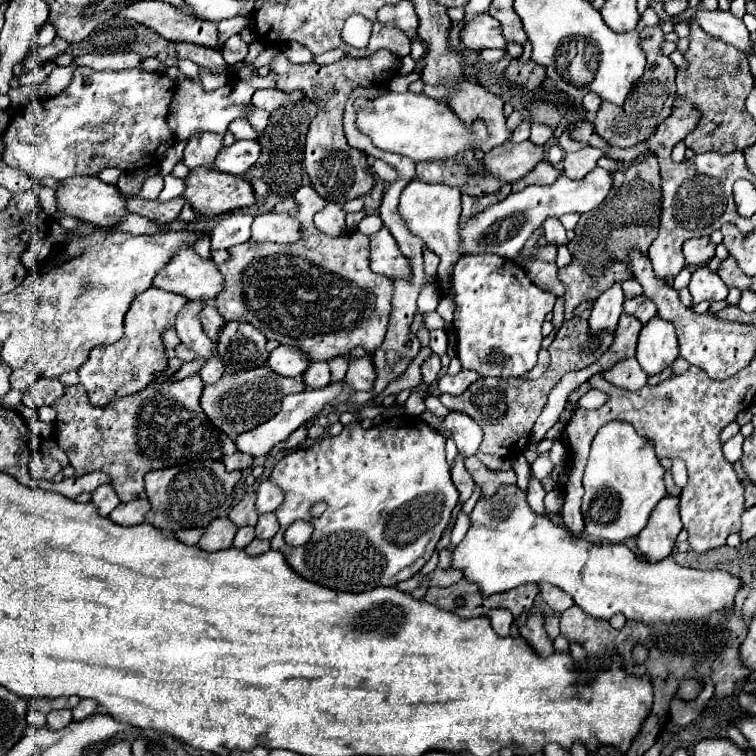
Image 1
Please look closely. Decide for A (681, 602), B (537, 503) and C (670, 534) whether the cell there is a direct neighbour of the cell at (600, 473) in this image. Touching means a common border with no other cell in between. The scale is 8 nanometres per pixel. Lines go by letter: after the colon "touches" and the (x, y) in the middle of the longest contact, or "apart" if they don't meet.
A: touches (608, 543)
B: apart
C: touches (649, 517)

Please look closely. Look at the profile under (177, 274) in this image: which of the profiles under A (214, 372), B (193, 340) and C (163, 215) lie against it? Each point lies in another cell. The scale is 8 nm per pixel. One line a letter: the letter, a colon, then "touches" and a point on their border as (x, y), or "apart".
A: apart
B: touches (197, 300)
C: apart

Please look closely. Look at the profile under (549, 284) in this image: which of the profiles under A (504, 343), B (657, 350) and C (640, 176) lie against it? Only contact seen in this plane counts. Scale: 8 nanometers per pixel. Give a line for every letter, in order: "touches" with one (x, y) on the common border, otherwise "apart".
A: touches (538, 284)
B: apart
C: touches (561, 282)

